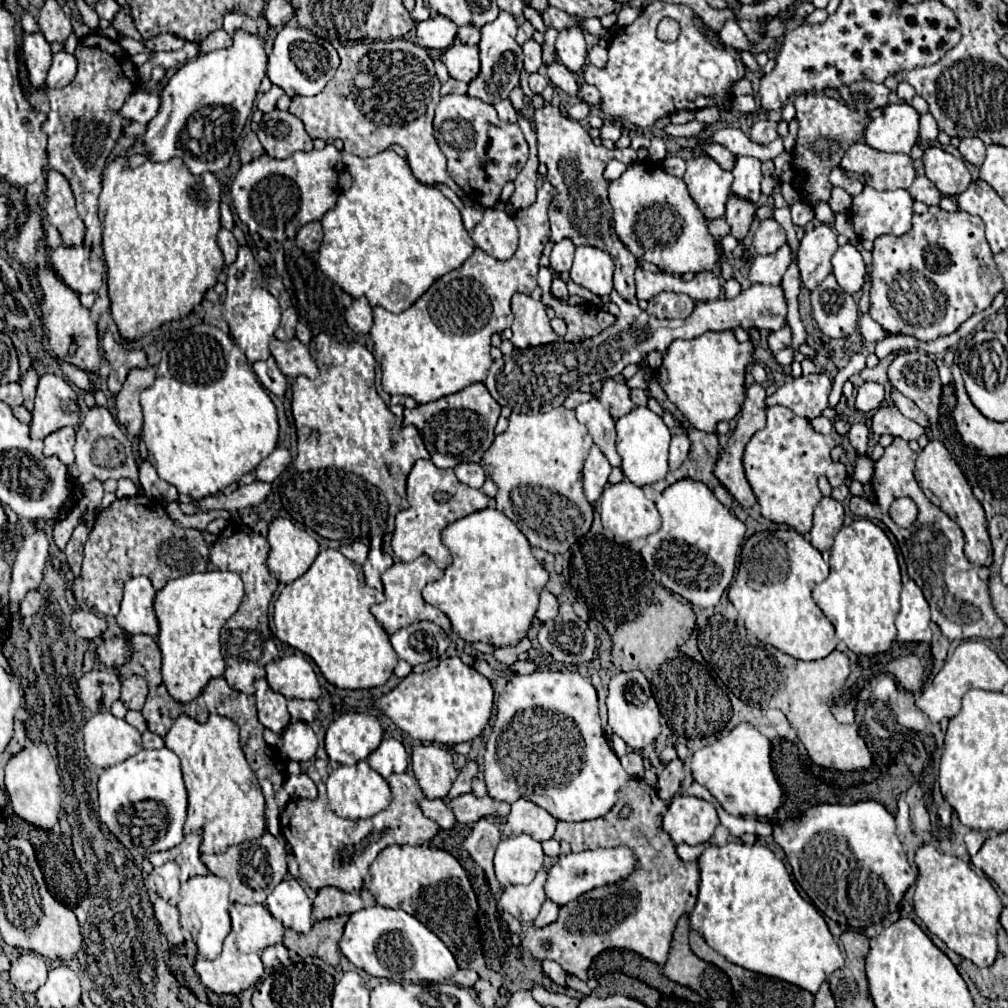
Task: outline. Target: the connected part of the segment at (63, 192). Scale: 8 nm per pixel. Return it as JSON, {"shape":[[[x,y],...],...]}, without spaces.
{"shape":[[[48,171],[48,189],[46,189],[46,215],[48,223],[56,225],[62,233],[64,245],[80,245],[84,239],[86,225],[76,211],[76,201],[68,179],[56,171]]]}

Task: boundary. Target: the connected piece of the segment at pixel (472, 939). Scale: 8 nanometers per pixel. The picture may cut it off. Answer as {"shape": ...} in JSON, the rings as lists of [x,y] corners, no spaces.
{"shape":[[[388,845],[384,851],[378,853],[376,861],[370,865],[370,877],[372,879],[370,879],[368,889],[374,895],[378,905],[390,907],[390,909],[404,909],[406,913],[414,915],[418,921],[422,921],[426,927],[430,927],[448,945],[448,949],[452,949],[452,955],[456,957],[460,969],[474,969],[482,979],[488,979],[496,987],[502,985],[500,975],[490,971],[482,957],[482,947],[480,947],[478,931],[476,931],[478,903],[476,903],[474,889],[468,881],[466,871],[462,869],[462,865],[448,851],[426,847],[426,845],[416,845],[416,847],[414,845]]]}

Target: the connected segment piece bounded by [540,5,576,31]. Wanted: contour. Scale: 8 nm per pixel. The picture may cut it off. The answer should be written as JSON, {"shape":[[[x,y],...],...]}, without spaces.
{"shape":[[[546,7],[546,11],[542,11],[540,13],[540,17],[542,17],[542,21],[544,21],[544,25],[550,25],[550,27],[554,27],[554,29],[568,29],[568,25],[574,25],[576,23],[576,19],[574,17],[570,17],[568,13],[564,13],[564,11],[560,11],[560,9],[556,9],[556,7]]]}

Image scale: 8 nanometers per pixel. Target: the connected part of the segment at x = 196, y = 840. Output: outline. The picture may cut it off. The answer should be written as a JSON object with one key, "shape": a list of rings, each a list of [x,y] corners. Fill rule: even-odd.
{"shape":[[[202,828],[190,835],[184,837],[184,841],[172,849],[166,851],[158,851],[158,853],[150,853],[148,861],[158,867],[166,861],[176,861],[182,869],[182,873],[186,873],[188,877],[204,876],[208,873],[206,865],[200,863],[200,844],[202,841]]]}

